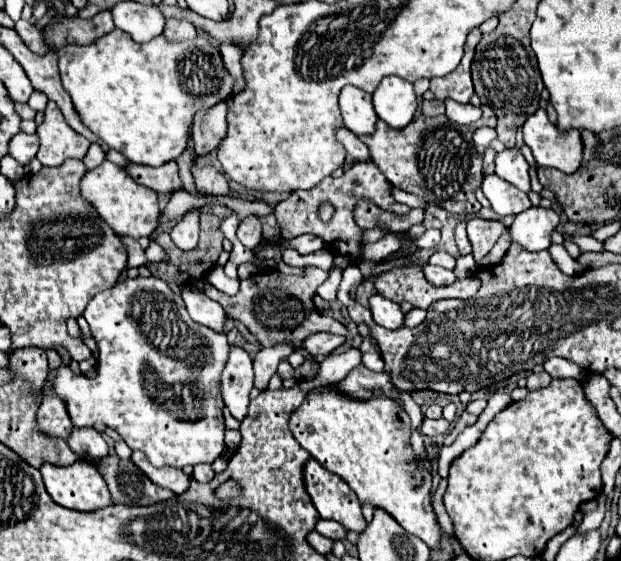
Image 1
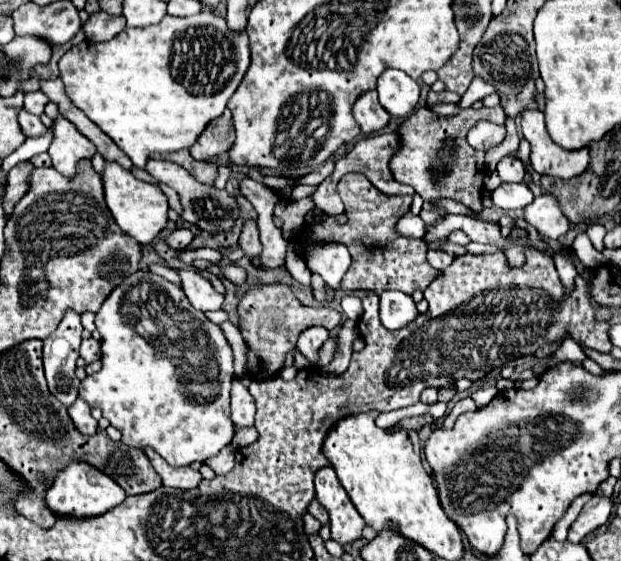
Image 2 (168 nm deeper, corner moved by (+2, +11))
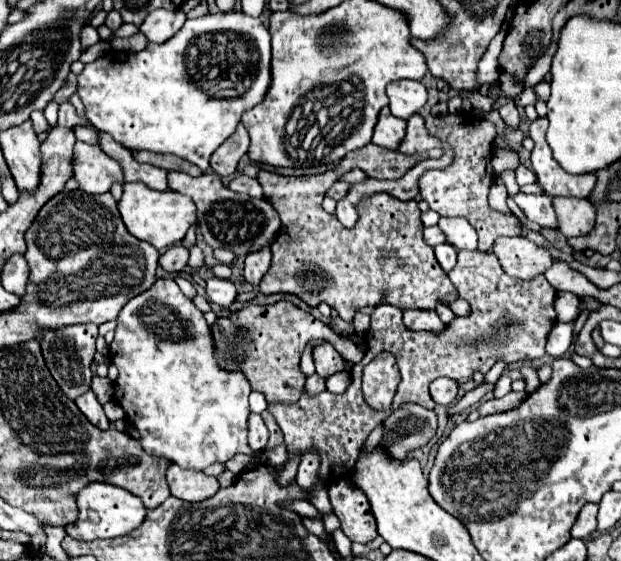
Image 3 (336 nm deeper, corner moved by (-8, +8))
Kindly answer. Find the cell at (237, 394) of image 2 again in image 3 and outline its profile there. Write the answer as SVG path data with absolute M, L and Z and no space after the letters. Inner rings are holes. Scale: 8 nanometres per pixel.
M250 413L248 417L248 445L252 451L262 451L268 441L268 429L264 419L258 413Z

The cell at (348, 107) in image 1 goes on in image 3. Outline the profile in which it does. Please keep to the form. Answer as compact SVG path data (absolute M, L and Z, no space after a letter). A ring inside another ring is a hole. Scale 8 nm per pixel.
M384 107L378 115L378 123L374 127L374 137L372 143L386 147L386 149L396 149L398 143L404 137L404 129L406 129L406 121L396 119L388 107Z

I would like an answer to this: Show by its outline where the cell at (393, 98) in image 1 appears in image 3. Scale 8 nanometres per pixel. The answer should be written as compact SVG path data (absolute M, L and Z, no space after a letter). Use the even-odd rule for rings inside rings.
M398 79L386 87L388 93L388 107L394 117L410 119L416 115L428 101L428 91L420 81L412 79Z

